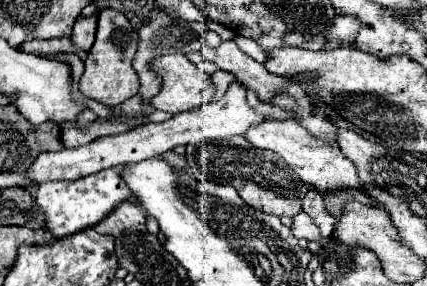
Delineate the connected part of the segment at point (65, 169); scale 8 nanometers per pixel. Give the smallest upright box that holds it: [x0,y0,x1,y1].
[28,80,264,186]

